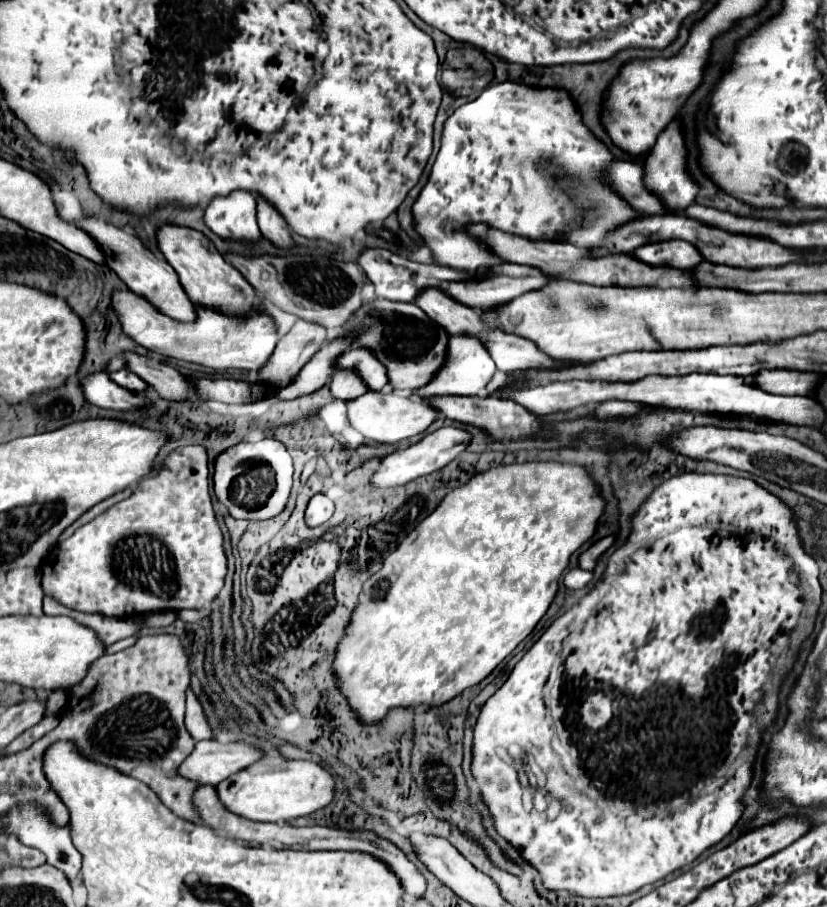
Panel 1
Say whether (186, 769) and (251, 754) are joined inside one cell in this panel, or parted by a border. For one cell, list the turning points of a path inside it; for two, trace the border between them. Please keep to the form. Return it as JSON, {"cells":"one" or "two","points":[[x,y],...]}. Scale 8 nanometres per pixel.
{"cells":"one","points":[[218,758]]}

